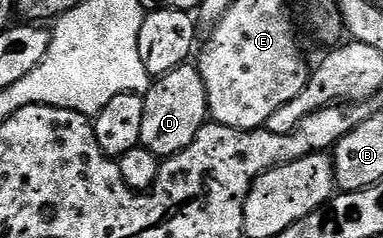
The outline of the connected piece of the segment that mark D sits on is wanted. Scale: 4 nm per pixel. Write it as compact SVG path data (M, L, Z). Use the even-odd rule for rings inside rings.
M192 63L181 64L166 76L158 76L144 93L145 109L143 110L143 134L141 144L159 158L174 156L182 152L199 134L209 116L209 103L205 93L205 83L200 71L192 68Z

